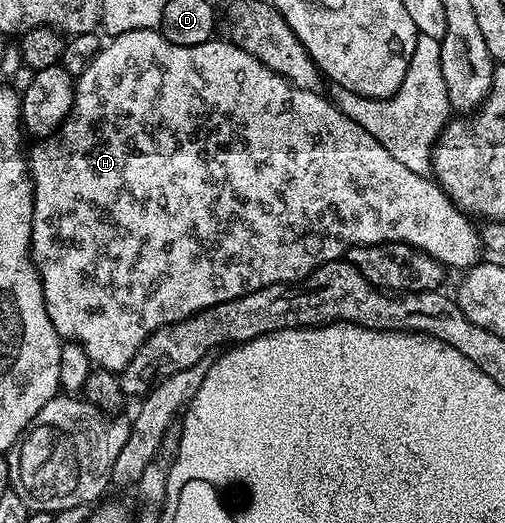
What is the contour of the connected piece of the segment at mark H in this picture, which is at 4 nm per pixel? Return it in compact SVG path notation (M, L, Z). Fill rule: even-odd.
M146 28L143 31L126 32L121 36L114 37L110 42L112 44L104 43L100 47L99 53L88 68L75 80L75 101L67 116L67 121L61 125L55 135L48 136L42 142L36 143L39 145L33 150L30 149L29 152L31 185L35 187L35 206L33 208L33 226L31 227L31 258L35 262L35 269L39 271L39 277L43 283L45 310L49 314L49 322L53 322L57 334L64 341L79 344L81 350L85 350L85 354L91 359L92 365L96 369L121 374L133 362L135 355L143 349L143 344L146 343L148 337L154 335L155 332L160 332L171 324L180 324L183 320L188 320L207 308L216 308L219 304L237 300L242 296L252 296L254 292L262 288L268 288L274 284L291 286L296 282L306 281L303 279L306 276L308 279L322 264L331 264L334 260L346 257L356 246L408 244L410 248L415 248L418 252L429 254L447 270L451 270L451 268L468 270L480 263L479 251L482 250L483 244L479 241L478 230L471 225L474 223L467 214L456 207L434 179L418 176L408 167L401 166L400 162L397 162L397 158L393 158L393 154L389 154L389 150L385 150L385 146L381 146L381 142L377 142L377 138L373 138L373 134L369 134L369 130L361 130L361 126L357 126L357 122L353 122L353 118L349 118L337 105L332 104L326 95L319 96L318 91L309 92L293 87L284 76L278 76L273 70L269 70L269 66L265 66L257 58L253 58L251 54L241 50L227 38L224 40L212 38L201 45L181 46L167 41L161 31Z

